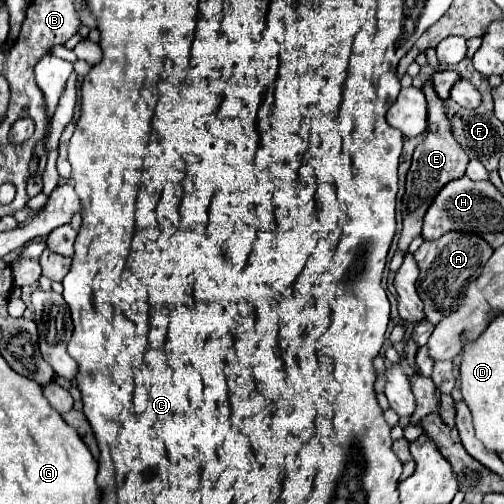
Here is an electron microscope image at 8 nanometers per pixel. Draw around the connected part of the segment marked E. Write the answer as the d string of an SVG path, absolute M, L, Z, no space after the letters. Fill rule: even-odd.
M430 80L424 82L422 92L424 92L426 102L428 102L428 130L426 130L424 140L414 150L412 166L408 170L408 176L406 176L406 192L404 192L404 202L402 202L402 234L400 234L400 242L398 242L398 248L402 252L406 252L408 244L416 236L420 236L422 218L424 218L432 198L440 192L440 188L444 184L448 184L454 178L462 178L466 172L466 166L468 166L468 156L462 150L462 146L456 144L456 138L452 138L452 130L450 130L444 102L438 98Z

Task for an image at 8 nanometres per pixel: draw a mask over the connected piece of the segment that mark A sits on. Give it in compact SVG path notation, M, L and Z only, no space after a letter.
M448 232L438 240L424 242L414 252L414 260L420 270L418 284L416 284L418 296L424 302L426 318L432 324L438 324L440 318L460 308L466 286L478 278L480 270L484 268L490 256L492 256L492 248L488 246L488 242L478 238L476 234L466 234L466 232Z

